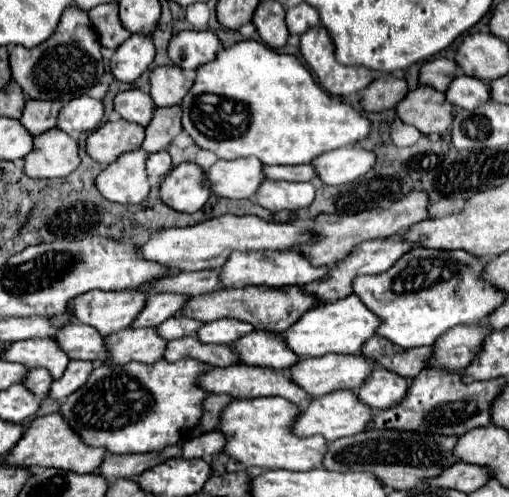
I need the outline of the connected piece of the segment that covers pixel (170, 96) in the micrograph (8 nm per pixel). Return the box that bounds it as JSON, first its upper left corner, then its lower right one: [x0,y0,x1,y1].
[151,64,193,106]

